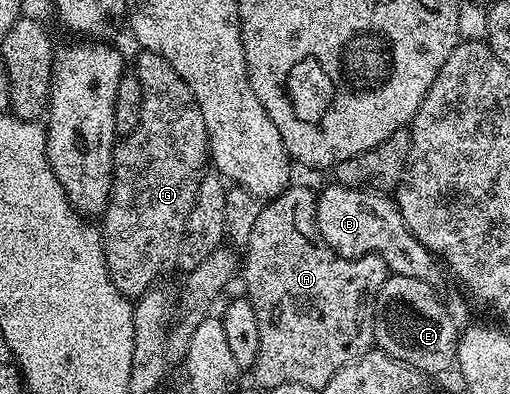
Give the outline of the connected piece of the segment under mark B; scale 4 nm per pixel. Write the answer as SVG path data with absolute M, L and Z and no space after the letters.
M331 185L319 192L316 201L318 229L330 249L342 257L357 259L363 255L377 255L386 261L389 272L402 277L418 277L433 287L443 288L444 279L440 276L441 266L437 256L428 251L410 233L402 213L396 208L395 198L374 191L355 191L339 185Z

